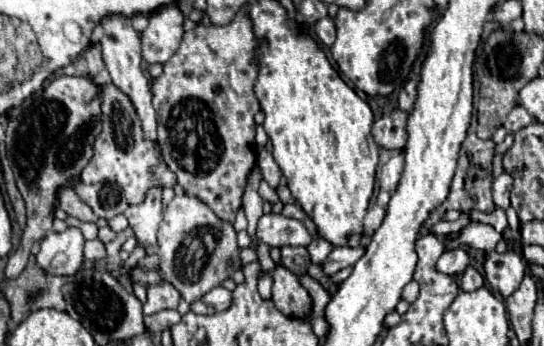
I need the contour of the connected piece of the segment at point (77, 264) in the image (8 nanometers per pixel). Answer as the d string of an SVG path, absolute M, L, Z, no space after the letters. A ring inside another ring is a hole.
M68 227L62 233L48 231L40 241L36 261L48 275L72 275L82 267L82 247L84 237L76 227Z

